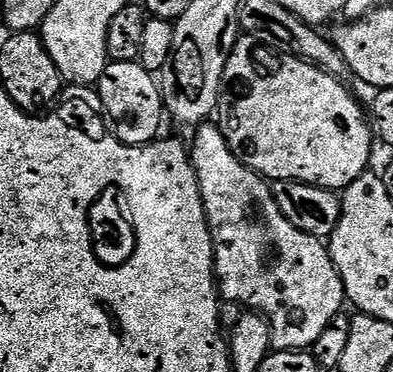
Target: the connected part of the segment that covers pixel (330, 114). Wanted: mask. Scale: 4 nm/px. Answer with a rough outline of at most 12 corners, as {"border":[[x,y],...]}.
{"border":[[252,36],[215,115],[267,181],[342,192],[373,136],[340,80]]}

